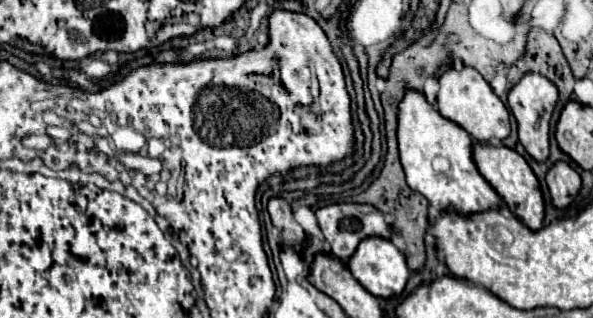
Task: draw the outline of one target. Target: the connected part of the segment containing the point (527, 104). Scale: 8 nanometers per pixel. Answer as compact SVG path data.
M528 73L508 93L510 111L518 123L518 141L528 151L528 155L540 163L544 163L548 159L548 153L550 153L548 151L548 147L550 147L550 139L548 139L550 127L548 125L550 125L550 117L552 117L556 101L558 101L556 87L546 77L542 77L538 73Z

